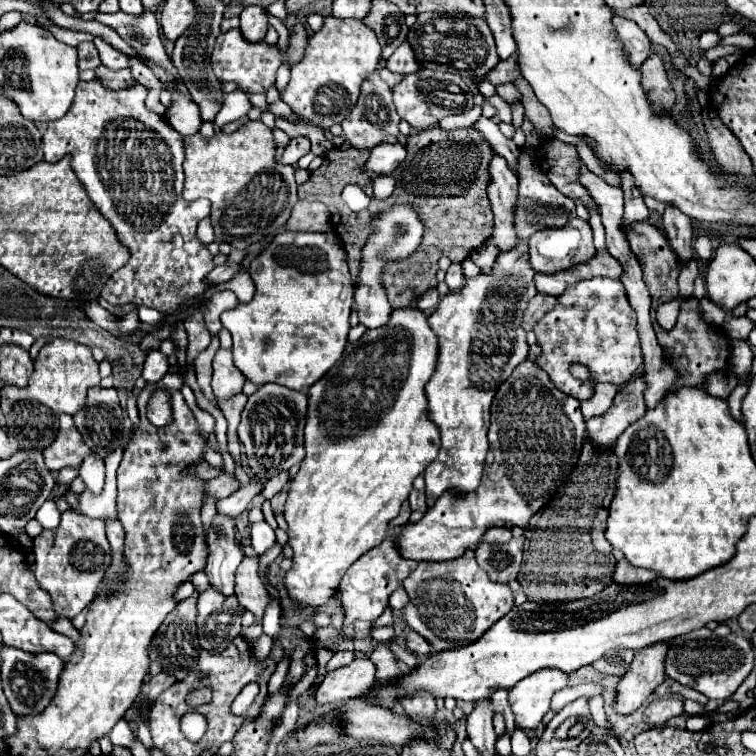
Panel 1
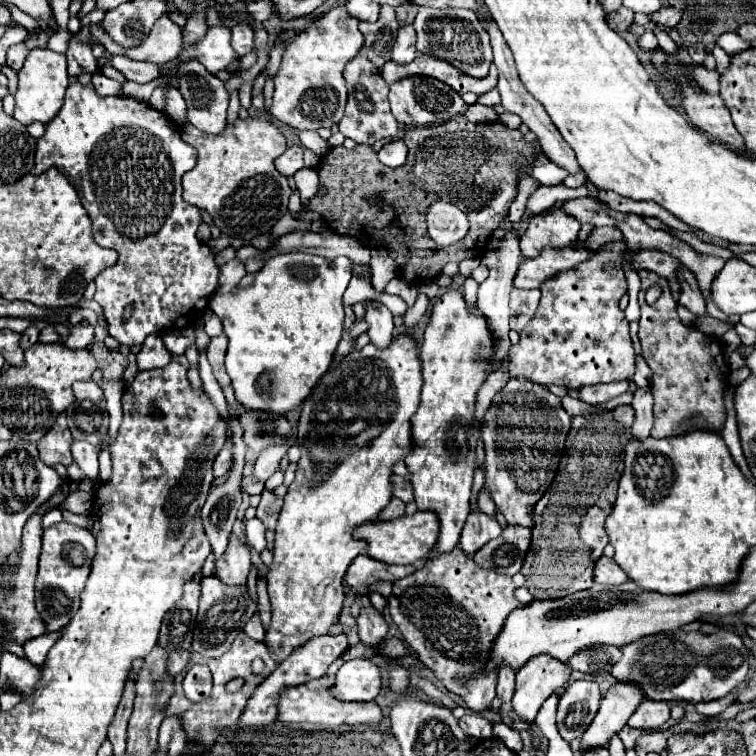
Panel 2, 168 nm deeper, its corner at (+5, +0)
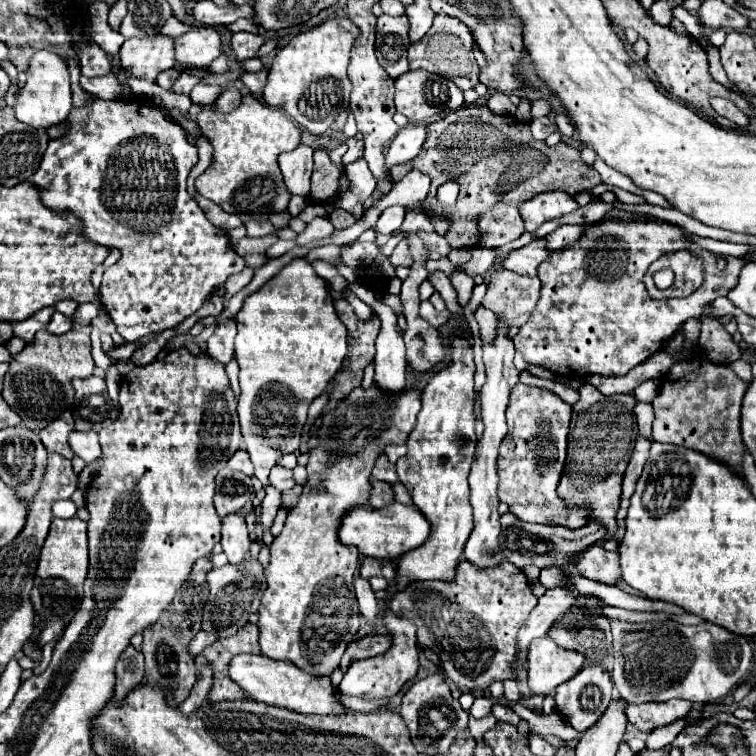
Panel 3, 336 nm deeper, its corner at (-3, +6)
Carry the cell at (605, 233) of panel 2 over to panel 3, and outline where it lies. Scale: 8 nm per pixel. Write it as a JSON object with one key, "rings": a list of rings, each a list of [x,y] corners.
{"rings":[[[561,225],[547,235],[547,247],[551,251],[561,251],[579,241],[585,235],[585,231],[587,231],[585,225]]]}

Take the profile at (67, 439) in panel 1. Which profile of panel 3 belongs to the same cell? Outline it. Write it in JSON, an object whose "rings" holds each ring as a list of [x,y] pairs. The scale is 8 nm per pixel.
{"rings":[[[63,413],[59,419],[55,419],[55,423],[47,425],[39,433],[39,437],[49,453],[59,453],[67,459],[73,459],[75,453],[71,451],[71,447],[67,443],[67,437],[71,431],[73,431],[73,417],[71,417],[71,413]]]}

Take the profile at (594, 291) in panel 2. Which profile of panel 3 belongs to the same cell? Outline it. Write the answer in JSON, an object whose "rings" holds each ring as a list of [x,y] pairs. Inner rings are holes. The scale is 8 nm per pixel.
{"rings":[[[609,219],[601,225],[591,225],[581,239],[579,245],[567,247],[563,251],[553,251],[551,259],[539,267],[539,279],[541,279],[541,299],[531,313],[531,319],[519,329],[519,333],[513,337],[515,349],[525,357],[529,365],[545,367],[557,375],[565,375],[571,379],[583,379],[587,375],[599,373],[599,375],[625,375],[629,369],[637,367],[645,359],[649,359],[655,351],[659,351],[659,343],[663,339],[671,339],[675,331],[681,329],[681,325],[689,317],[699,317],[703,311],[703,303],[715,301],[719,295],[727,295],[727,291],[735,285],[735,275],[739,275],[739,267],[743,267],[743,259],[729,257],[729,263],[723,271],[715,267],[717,257],[711,251],[697,251],[691,249],[695,257],[703,261],[703,285],[683,299],[649,299],[643,275],[650,265],[659,259],[661,255],[673,253],[677,249],[691,249],[691,243],[681,235],[675,225],[669,225],[659,219],[649,221],[627,221],[627,219]],[[607,269],[623,269],[621,277],[609,281],[605,277],[599,277],[601,273],[607,273]]]}

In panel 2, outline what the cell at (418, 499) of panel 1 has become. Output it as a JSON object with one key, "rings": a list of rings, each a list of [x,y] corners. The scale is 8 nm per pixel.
{"rings":[[[391,475],[391,483],[393,483],[393,497],[401,499],[403,503],[411,503],[413,501],[413,491],[407,479],[399,477],[399,475]]]}

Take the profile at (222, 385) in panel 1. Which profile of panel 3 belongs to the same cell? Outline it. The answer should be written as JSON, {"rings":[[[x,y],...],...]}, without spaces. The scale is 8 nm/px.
{"rings":[[[233,319],[219,325],[207,341],[207,351],[211,353],[211,357],[217,359],[219,363],[227,365],[233,359],[233,339],[235,339],[235,335],[237,335],[237,327],[235,327]]]}

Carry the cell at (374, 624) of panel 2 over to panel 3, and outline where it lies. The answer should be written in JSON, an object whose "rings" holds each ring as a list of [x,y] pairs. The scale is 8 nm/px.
{"rings":[[[357,579],[355,581],[355,593],[357,593],[357,601],[359,601],[359,611],[365,617],[365,621],[377,621],[379,617],[379,599],[375,597],[369,581],[365,579]]]}

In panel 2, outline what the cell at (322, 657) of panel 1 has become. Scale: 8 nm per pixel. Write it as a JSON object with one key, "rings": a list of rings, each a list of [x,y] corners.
{"rings":[[[325,675],[315,681],[307,681],[301,685],[293,685],[289,689],[283,689],[283,693],[277,699],[277,719],[283,723],[319,723],[329,729],[337,729],[343,725],[355,727],[355,725],[379,725],[381,721],[381,709],[377,703],[343,703],[335,697],[331,697],[331,685],[335,679],[331,675]]]}

